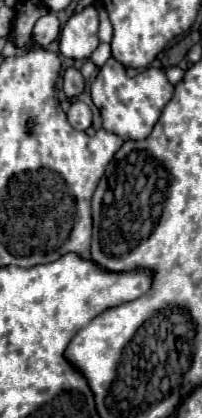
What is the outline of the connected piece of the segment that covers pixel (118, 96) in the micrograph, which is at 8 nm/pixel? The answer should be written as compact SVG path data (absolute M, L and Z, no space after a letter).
M113 57L99 69L95 81L91 83L93 103L99 107L103 117L103 129L127 139L145 139L153 125L157 123L161 109L173 97L173 85L167 81L163 69L149 67L137 77L127 77L125 67Z

